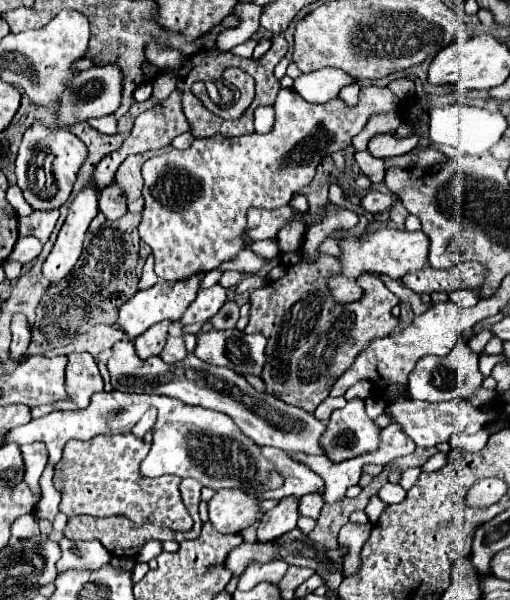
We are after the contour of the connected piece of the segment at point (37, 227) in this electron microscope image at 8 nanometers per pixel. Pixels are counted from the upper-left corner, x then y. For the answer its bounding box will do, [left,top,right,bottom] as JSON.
[18,211,58,243]

